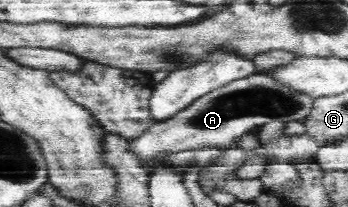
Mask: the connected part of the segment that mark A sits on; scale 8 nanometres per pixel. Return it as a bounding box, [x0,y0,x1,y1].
[130,71,316,162]

